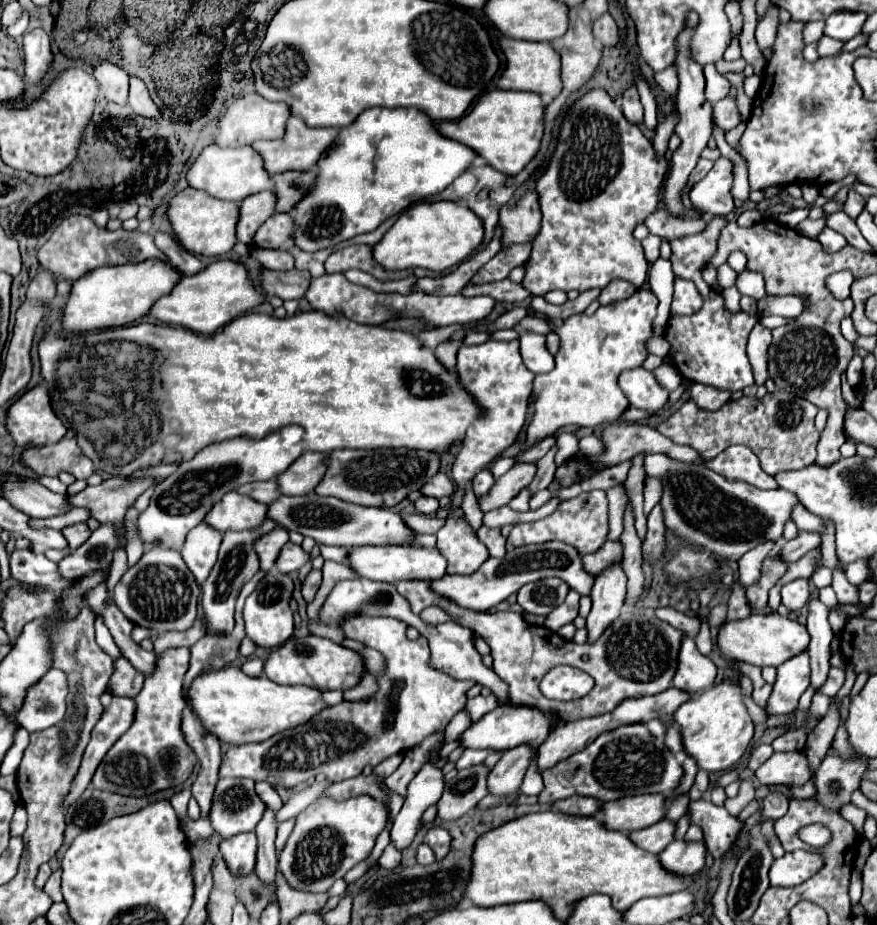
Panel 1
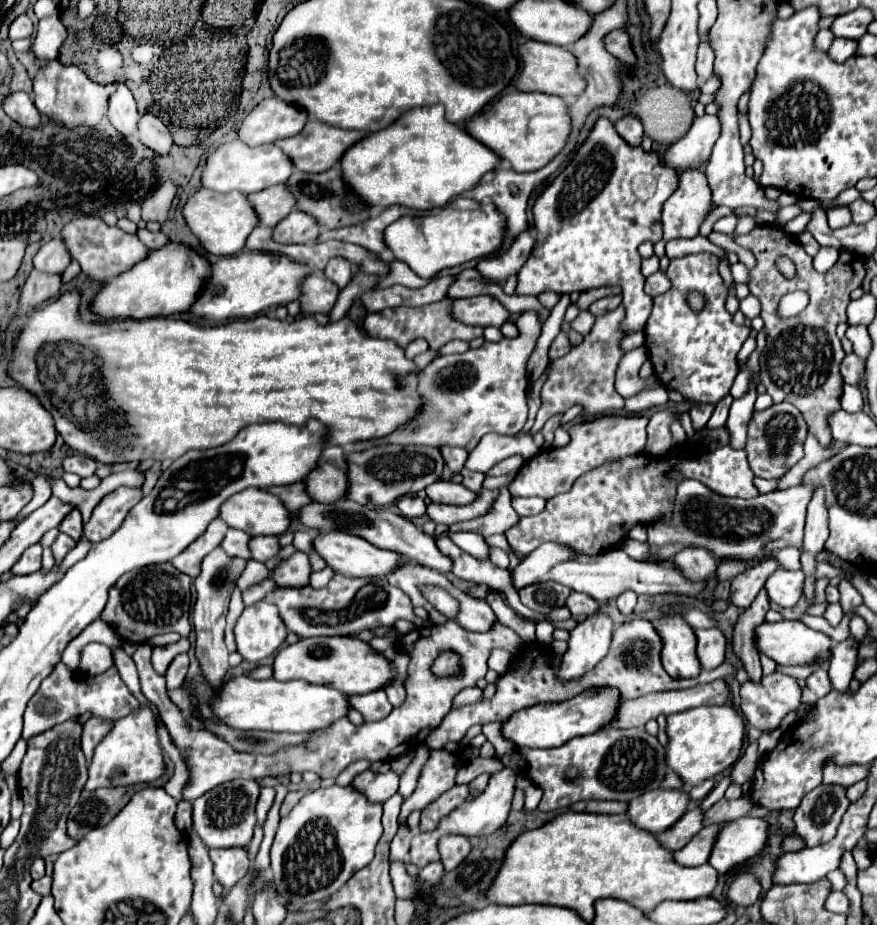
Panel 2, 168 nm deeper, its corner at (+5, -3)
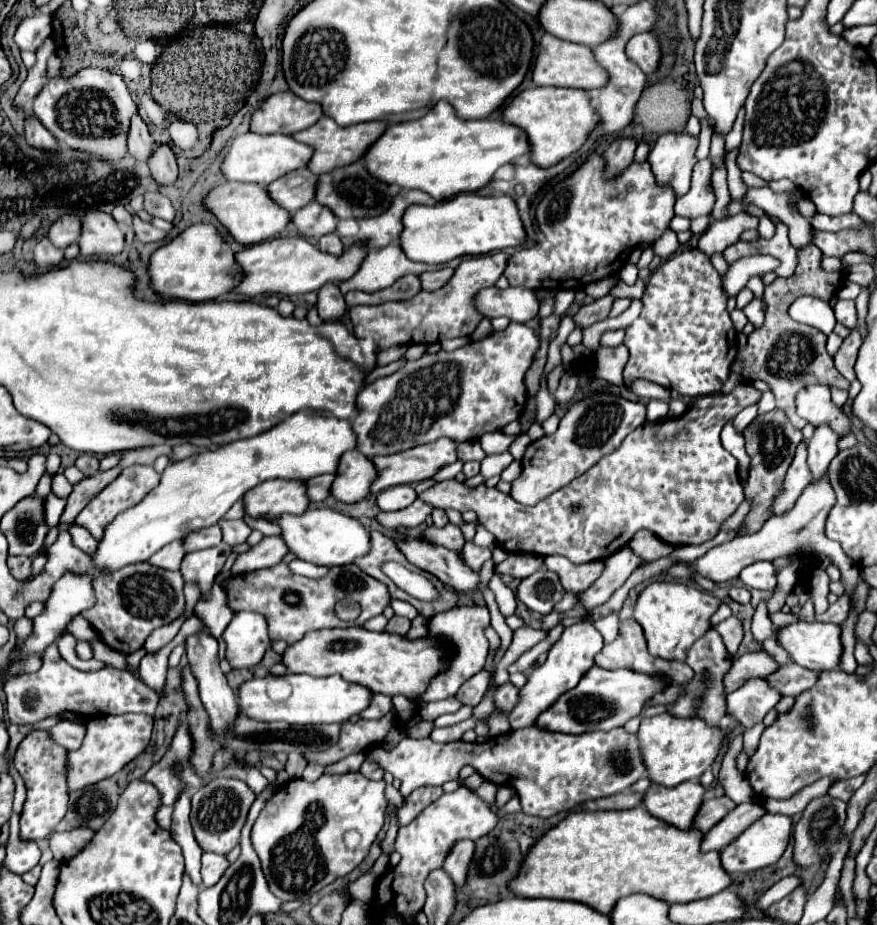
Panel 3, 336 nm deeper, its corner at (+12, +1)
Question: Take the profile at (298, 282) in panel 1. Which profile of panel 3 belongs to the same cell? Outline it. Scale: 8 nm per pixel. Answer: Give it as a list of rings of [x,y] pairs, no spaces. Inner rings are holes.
[[[327,283],[325,287],[319,289],[317,309],[319,309],[319,317],[323,321],[339,321],[343,317],[343,313],[347,311],[347,303],[337,285]]]

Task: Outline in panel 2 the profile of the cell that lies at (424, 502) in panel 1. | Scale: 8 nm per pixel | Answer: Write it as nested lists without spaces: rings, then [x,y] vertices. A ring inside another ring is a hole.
[[[406,497],[406,499],[398,499],[398,509],[406,519],[414,519],[414,517],[424,517],[426,515],[426,503],[420,497]]]

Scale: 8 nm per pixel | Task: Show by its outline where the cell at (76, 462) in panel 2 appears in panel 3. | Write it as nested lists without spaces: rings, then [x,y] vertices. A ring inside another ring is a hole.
[[[85,453],[85,455],[81,455],[81,457],[77,459],[75,465],[77,465],[79,471],[83,471],[83,475],[89,477],[89,475],[93,475],[93,473],[99,471],[99,457]]]

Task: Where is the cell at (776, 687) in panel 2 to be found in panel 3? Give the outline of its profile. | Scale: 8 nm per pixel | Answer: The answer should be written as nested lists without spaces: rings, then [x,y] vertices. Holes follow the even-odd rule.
[[[749,679],[743,687],[727,695],[727,713],[735,717],[743,727],[753,727],[763,721],[763,717],[779,703],[781,695],[765,679]]]

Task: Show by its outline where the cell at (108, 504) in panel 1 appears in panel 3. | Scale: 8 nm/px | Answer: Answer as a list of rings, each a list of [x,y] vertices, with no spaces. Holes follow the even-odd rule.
[[[49,493],[45,497],[45,521],[49,527],[55,527],[59,523],[59,517],[61,517],[65,506],[66,499],[59,498],[53,493]]]

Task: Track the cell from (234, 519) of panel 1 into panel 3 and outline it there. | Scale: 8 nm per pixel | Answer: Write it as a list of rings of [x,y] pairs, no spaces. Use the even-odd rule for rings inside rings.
[[[269,479],[249,491],[245,497],[247,515],[251,517],[271,517],[281,513],[303,515],[309,509],[307,483],[301,479]]]

